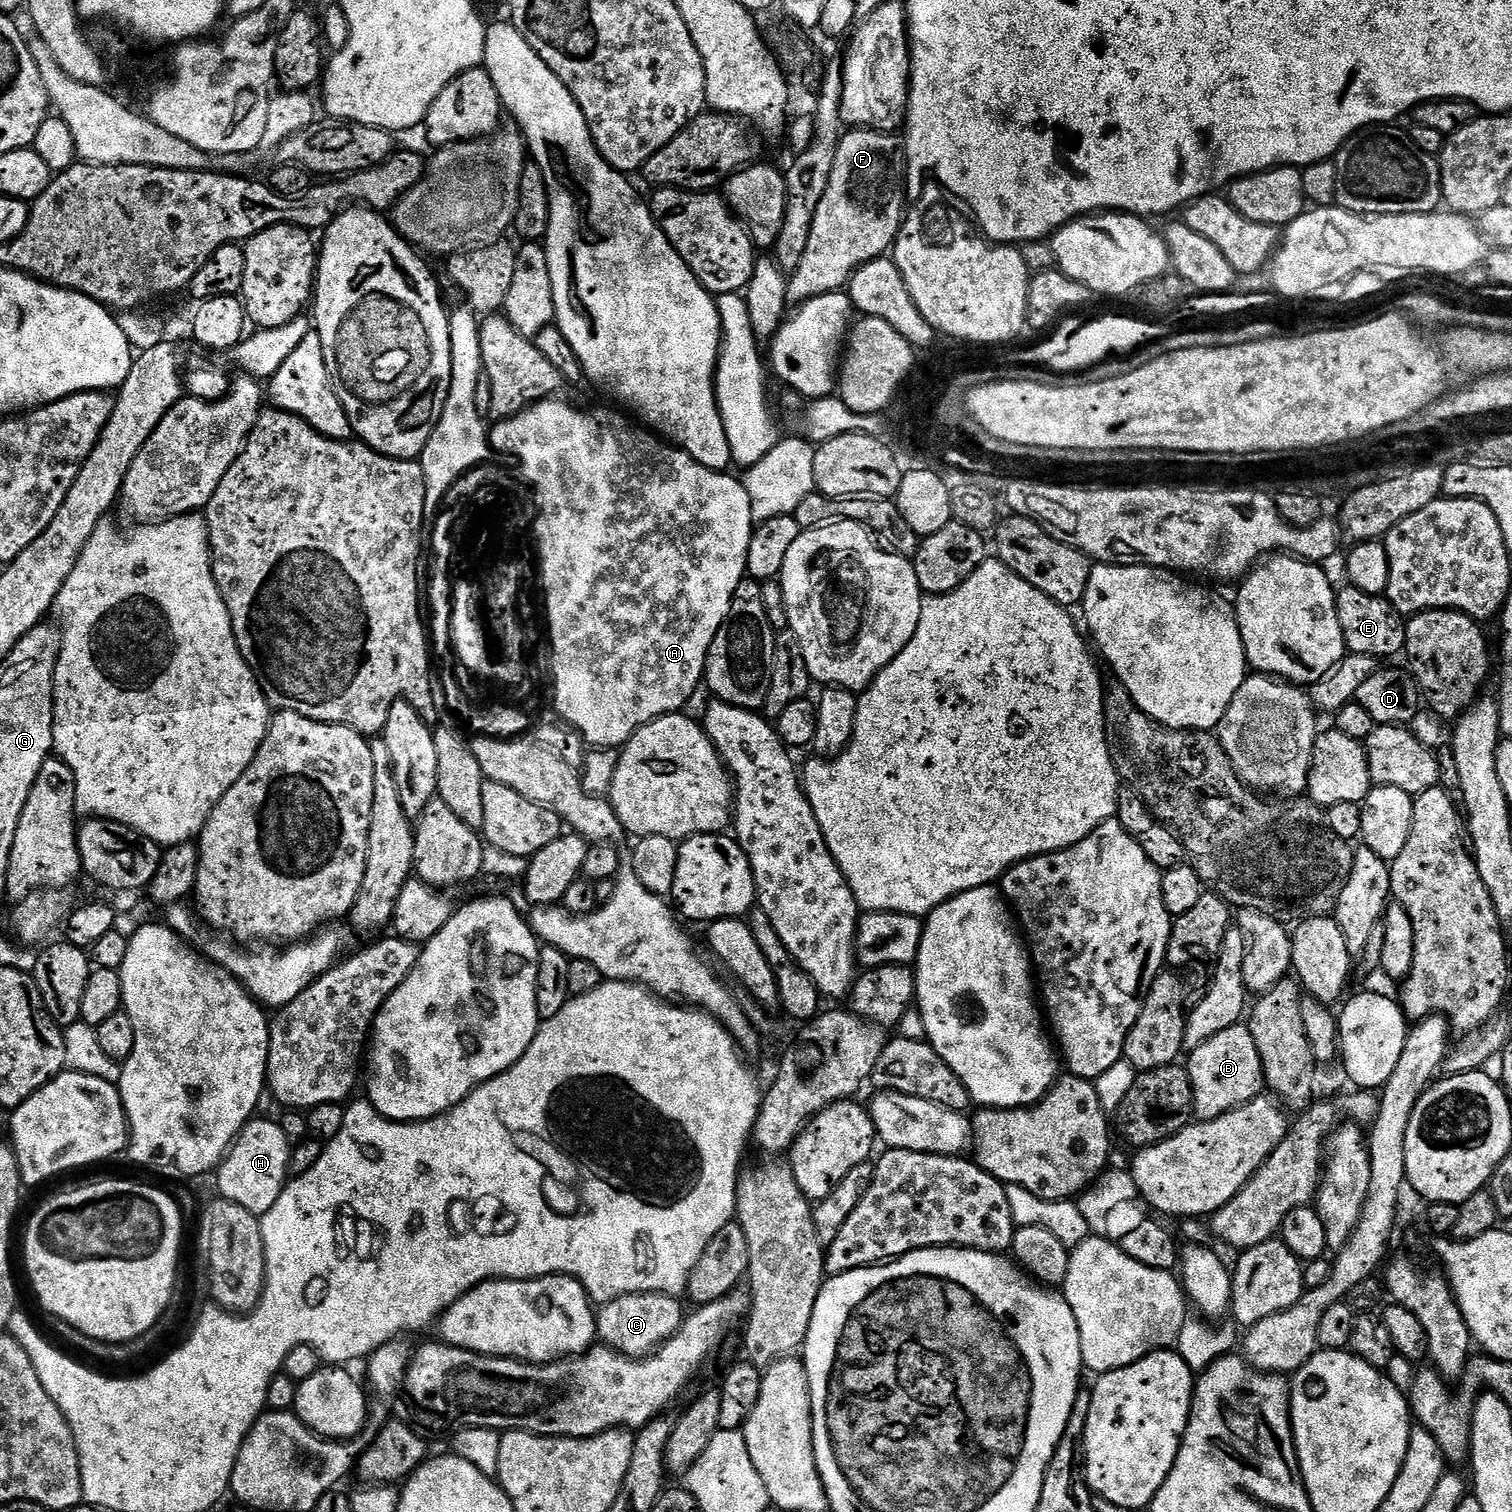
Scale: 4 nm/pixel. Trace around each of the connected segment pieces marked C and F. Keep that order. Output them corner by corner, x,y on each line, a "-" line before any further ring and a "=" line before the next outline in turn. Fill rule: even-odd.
643,1292
614,1298
596,1312
596,1331
599,1339
609,1348
625,1352
628,1356
647,1358
676,1335
684,1325
686,1309
675,1296
661,1292
=
852,128
841,135
834,162
830,170
830,182
826,182
826,194
822,194
822,202
818,202
818,210
814,210
814,222
810,226
810,242
806,242
806,250
802,250
802,258
798,266
788,276
788,299
793,305
799,306
806,300
813,300
831,292
839,292
852,279
857,268
866,262
881,259
895,245
896,236
900,232
900,225
904,223
906,203
904,204
904,180
909,179
906,153
899,135
890,132
875,132
873,128

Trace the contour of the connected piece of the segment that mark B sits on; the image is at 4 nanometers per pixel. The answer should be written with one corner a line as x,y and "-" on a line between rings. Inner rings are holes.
1241,1022
1214,1034
1202,1046
1187,1053
1188,1077
1192,1083
1192,1111
1197,1121
1213,1120
1265,1091
1264,1071
1247,1023

